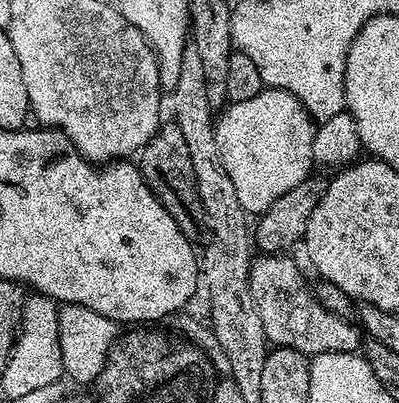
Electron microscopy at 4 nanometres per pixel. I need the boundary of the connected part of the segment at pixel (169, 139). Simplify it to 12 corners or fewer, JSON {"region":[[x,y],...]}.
{"region":[[174,122],[140,153],[146,185],[195,246],[210,241],[188,142]]}

